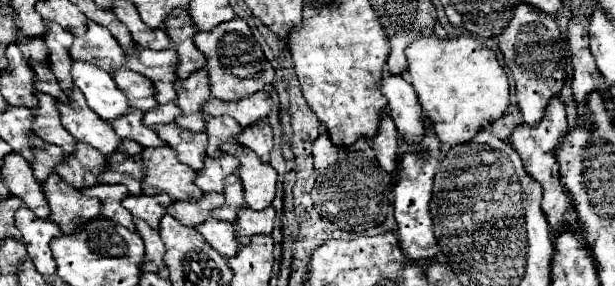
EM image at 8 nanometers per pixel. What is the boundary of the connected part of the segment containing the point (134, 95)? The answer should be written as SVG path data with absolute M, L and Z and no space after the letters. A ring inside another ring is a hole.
M122 67L122 69L114 69L112 77L114 77L114 83L118 85L118 89L126 93L130 107L136 107L142 113L146 113L158 105L158 101L154 101L152 83L146 81L146 77L142 77L140 73L134 73L134 71Z

